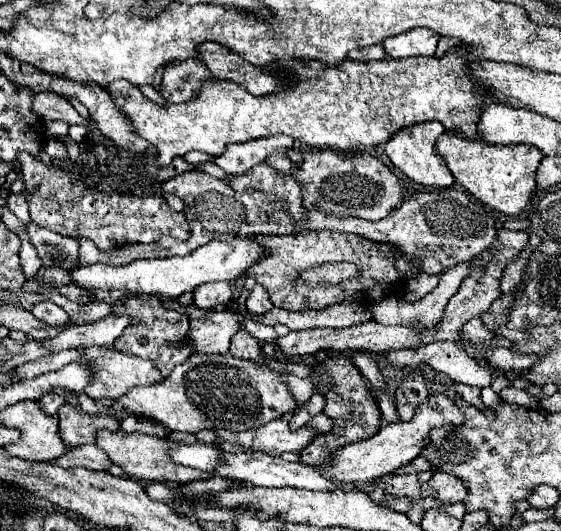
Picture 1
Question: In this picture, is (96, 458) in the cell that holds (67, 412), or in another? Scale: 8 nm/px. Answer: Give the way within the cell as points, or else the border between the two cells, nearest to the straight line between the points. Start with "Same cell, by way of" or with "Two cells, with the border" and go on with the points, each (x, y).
Two cells, with the border (71, 449), (76, 449), (77, 447), (86, 444), (95, 443)

